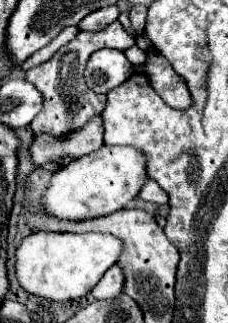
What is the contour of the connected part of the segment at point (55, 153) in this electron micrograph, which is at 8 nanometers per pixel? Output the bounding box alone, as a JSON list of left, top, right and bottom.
[29,115,103,167]

